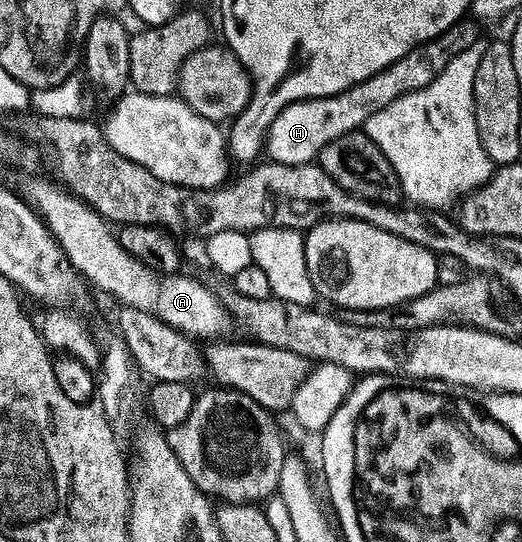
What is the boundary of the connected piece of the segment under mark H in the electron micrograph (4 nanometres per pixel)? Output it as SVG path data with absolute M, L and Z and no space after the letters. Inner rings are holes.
M460 21L449 29L437 33L429 41L409 49L405 57L393 61L393 65L385 65L381 73L373 73L365 81L353 85L336 95L326 95L320 99L302 99L300 103L291 103L280 111L272 121L265 136L265 151L274 162L285 165L301 165L312 162L319 150L333 141L333 137L341 137L350 131L360 130L373 113L385 109L397 97L423 89L433 81L450 63L450 59L469 48L481 39L480 26L473 21Z

